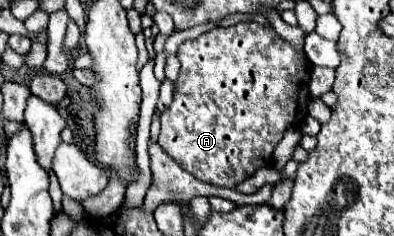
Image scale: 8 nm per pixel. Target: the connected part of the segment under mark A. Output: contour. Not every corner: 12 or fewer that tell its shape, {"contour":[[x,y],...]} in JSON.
{"contour":[[255,22],[179,46],[161,148],[233,188],[307,116],[311,62]]}

